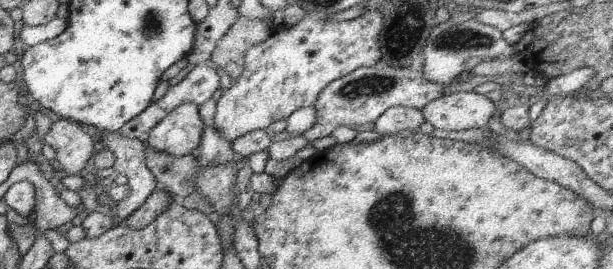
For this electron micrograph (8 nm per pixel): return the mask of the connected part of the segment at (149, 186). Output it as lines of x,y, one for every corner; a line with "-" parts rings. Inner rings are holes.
89,129
93,137
95,137
98,144
101,144
101,148
110,150
114,154
114,171
113,175
119,175
126,177
129,180
129,192
127,196
118,201
113,208
107,208
105,211
109,215
110,220
112,220
112,226
118,227
124,223
124,220
134,211
148,196
158,188
155,183
150,170
145,166
145,156
144,156
144,146
138,140
133,140
130,138
125,138
120,136
118,132
107,132
107,131
95,131
-
131,182
131,183
130,183

